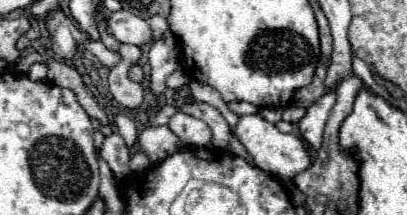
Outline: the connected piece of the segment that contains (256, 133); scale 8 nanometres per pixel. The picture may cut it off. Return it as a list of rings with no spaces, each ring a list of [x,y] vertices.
[[[241,116],[239,124],[233,130],[237,134],[237,138],[241,140],[241,144],[245,146],[245,150],[249,152],[249,156],[253,158],[253,162],[265,170],[267,174],[271,174],[273,178],[285,182],[285,180],[293,180],[297,174],[305,172],[305,168],[309,168],[311,164],[311,154],[305,142],[301,142],[299,136],[295,134],[281,134],[275,124],[269,124],[265,118],[261,116]]]

